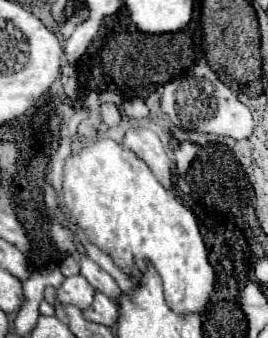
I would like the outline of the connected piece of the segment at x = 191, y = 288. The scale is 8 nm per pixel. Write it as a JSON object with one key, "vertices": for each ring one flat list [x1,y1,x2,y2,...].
{"vertices":[[100,137,82,145,82,149,72,153,64,163,62,191,68,209,74,213,88,239,108,253,126,275,138,279,144,263,152,261,162,277,168,307,176,313,202,313,214,291,214,269,208,263,208,251,198,231,198,221,190,209,176,201,176,197,158,183,148,165,136,153,110,137]]}

